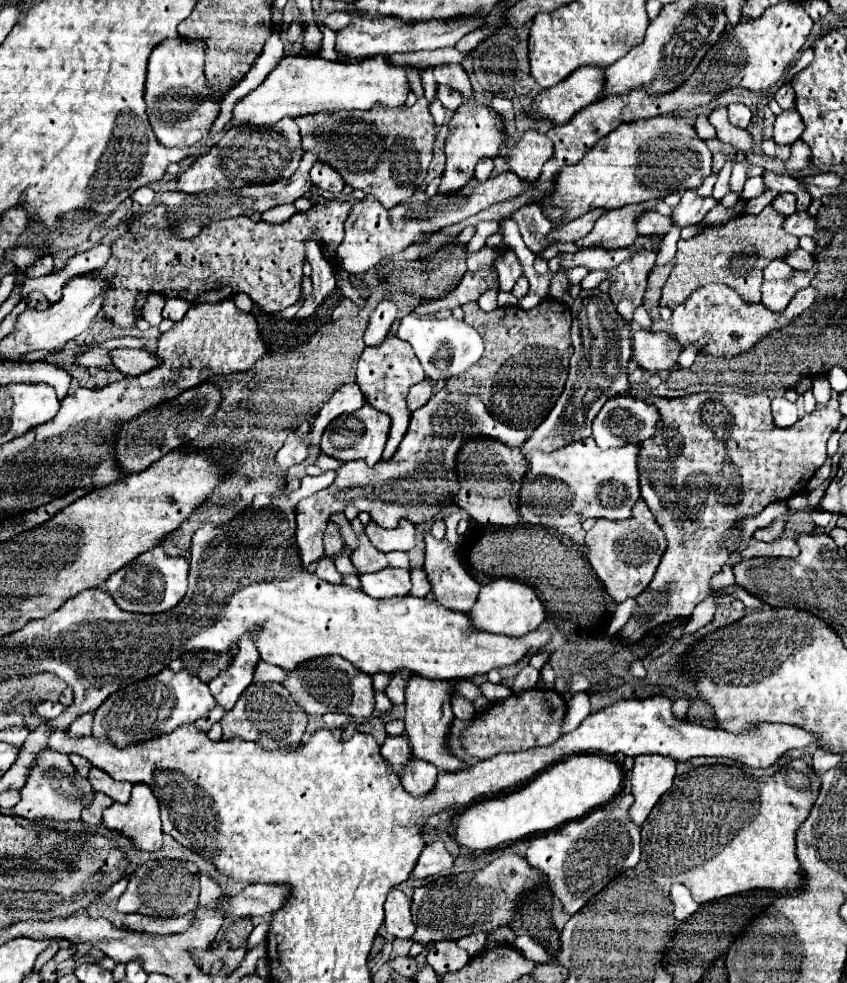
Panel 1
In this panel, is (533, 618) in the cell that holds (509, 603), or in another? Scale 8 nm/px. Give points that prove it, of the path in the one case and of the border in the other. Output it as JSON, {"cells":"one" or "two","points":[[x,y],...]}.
{"cells":"one","points":[[519,609]]}

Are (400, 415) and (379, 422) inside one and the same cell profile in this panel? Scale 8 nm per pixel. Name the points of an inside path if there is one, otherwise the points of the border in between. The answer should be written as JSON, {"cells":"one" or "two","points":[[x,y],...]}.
{"cells":"two","points":[[367,403],[379,411],[387,412],[391,416],[390,435],[382,454],[382,460]]}

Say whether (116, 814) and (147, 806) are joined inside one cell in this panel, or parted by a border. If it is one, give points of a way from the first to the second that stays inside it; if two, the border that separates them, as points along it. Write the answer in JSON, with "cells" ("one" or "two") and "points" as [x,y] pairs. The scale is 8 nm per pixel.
{"cells":"one","points":[[139,815]]}

